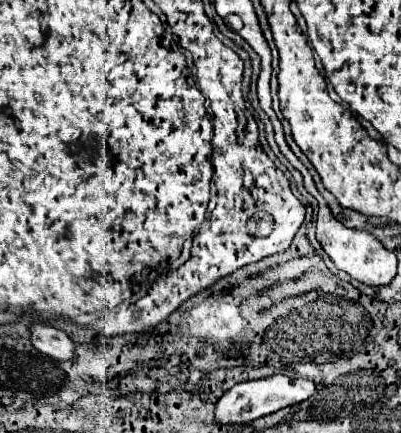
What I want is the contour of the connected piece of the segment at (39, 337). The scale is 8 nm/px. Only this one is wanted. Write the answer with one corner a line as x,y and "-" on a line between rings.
40,322
30,324
28,330
30,330
30,342
38,352
54,360
70,360
74,356
74,342
66,336
66,332

